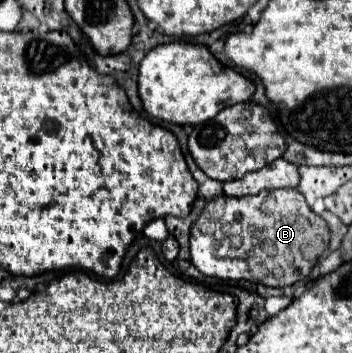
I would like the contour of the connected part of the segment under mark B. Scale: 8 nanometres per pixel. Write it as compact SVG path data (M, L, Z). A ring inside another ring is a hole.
M295 188L283 190L263 190L255 196L217 196L207 202L203 214L191 228L191 262L205 276L221 278L221 280L249 280L265 286L291 286L297 280L309 276L319 256L329 246L329 226L327 222L315 214L301 192Z

